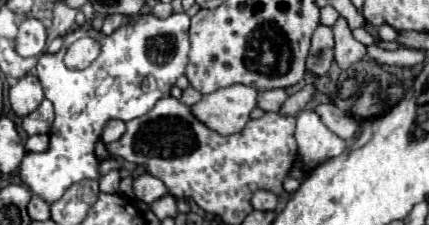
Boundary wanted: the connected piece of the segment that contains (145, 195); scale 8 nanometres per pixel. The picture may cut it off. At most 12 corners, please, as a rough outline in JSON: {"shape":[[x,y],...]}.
{"shape":[[152,174],[134,178],[134,198],[146,204],[166,190]]}

